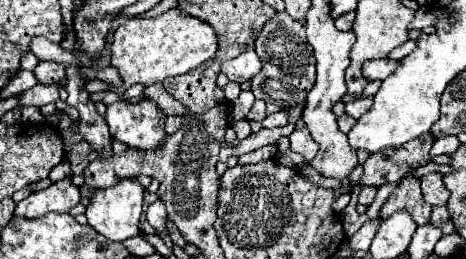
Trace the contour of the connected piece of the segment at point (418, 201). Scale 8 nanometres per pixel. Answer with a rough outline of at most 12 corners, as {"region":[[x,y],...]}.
{"region":[[407,177],[381,207],[381,219],[399,209],[417,225],[429,221],[419,177]]}

